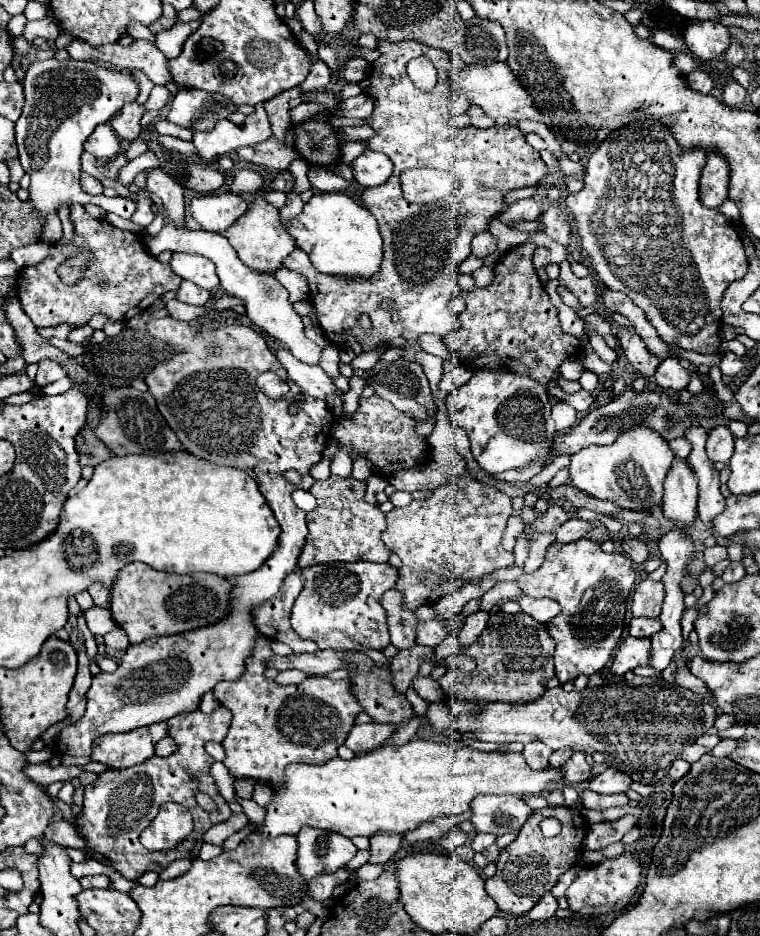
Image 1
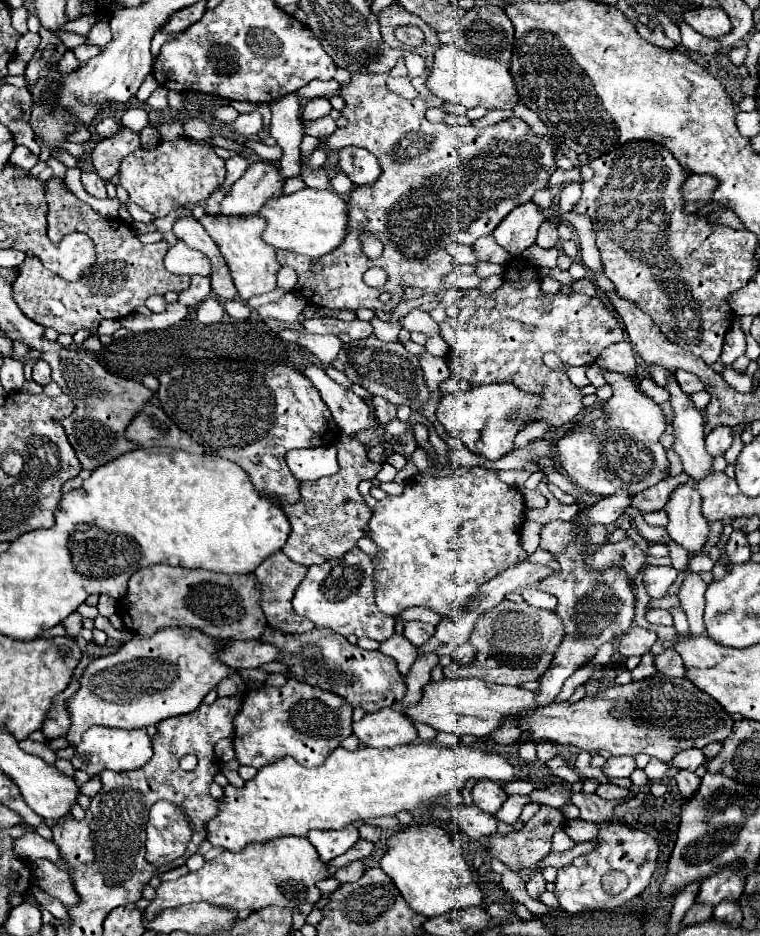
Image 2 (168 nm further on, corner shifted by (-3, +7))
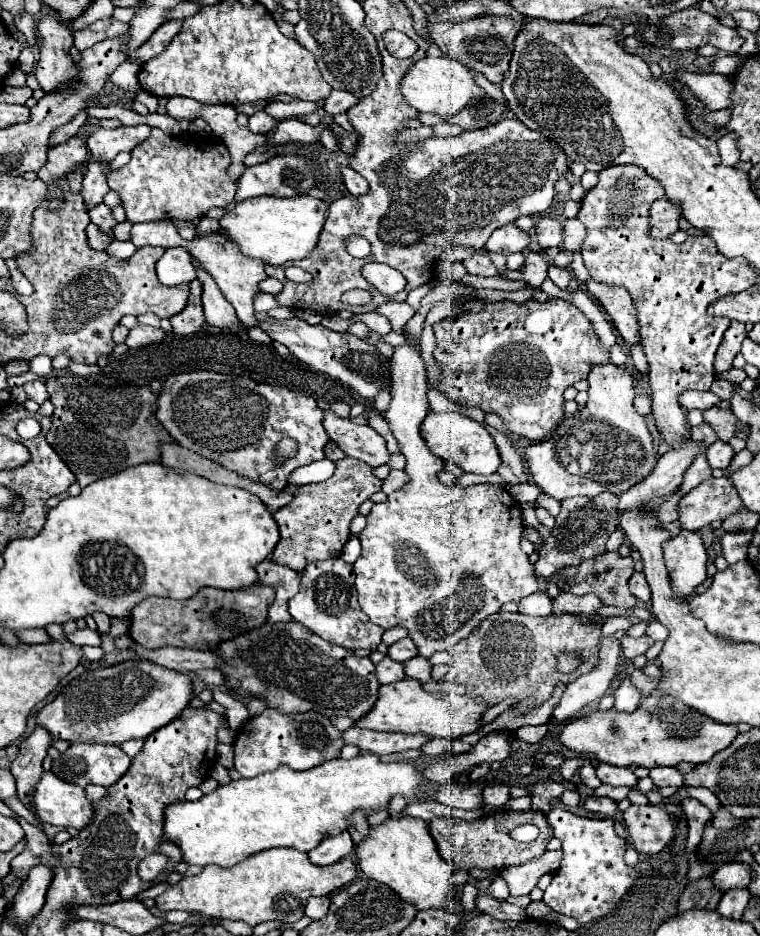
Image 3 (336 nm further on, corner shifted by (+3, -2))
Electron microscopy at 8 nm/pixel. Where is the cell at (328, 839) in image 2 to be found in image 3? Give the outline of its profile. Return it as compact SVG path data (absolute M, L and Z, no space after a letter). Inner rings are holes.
M343 831L335 837L323 839L315 849L309 851L309 859L315 865L331 865L331 863L337 863L343 857L347 857L351 851L353 851L351 835L347 831Z

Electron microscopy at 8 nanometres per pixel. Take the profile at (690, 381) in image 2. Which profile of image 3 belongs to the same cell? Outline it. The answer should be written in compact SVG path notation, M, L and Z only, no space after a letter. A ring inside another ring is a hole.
M683 391L679 397L679 405L685 411L691 411L691 409L705 411L705 409L711 409L719 403L721 403L721 399L711 391Z

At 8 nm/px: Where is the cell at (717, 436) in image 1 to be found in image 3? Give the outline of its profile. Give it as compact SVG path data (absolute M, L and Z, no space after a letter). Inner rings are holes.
M717 439L713 445L707 447L705 455L707 455L707 461L709 461L709 465L711 465L713 469L717 467L717 469L723 469L723 471L725 471L725 469L729 467L735 451L731 449L729 443L723 443L721 439Z

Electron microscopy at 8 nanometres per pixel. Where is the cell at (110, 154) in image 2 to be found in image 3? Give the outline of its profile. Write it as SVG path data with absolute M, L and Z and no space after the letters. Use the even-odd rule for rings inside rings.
M91 161L89 167L87 167L87 173L83 177L83 189L81 189L87 211L93 209L95 205L99 205L107 191L109 191L109 185L107 185L105 165L101 165L97 161Z

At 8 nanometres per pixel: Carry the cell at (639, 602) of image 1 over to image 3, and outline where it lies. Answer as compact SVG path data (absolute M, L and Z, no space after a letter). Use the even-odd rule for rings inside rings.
M633 573L631 575L631 581L629 581L629 589L631 589L631 593L637 597L637 599L641 599L641 601L651 601L651 589L649 589L649 583L647 583L647 579L645 579L645 575L643 573Z

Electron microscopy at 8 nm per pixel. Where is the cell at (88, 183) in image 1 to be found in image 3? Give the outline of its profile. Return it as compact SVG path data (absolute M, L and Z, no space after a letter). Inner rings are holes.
M101 203L101 205L93 207L89 211L89 217L91 217L91 223L95 223L99 227L99 231L103 231L107 237L113 239L113 229L115 229L117 221L115 221L115 217L113 217L113 213L111 213L111 209L107 205Z

